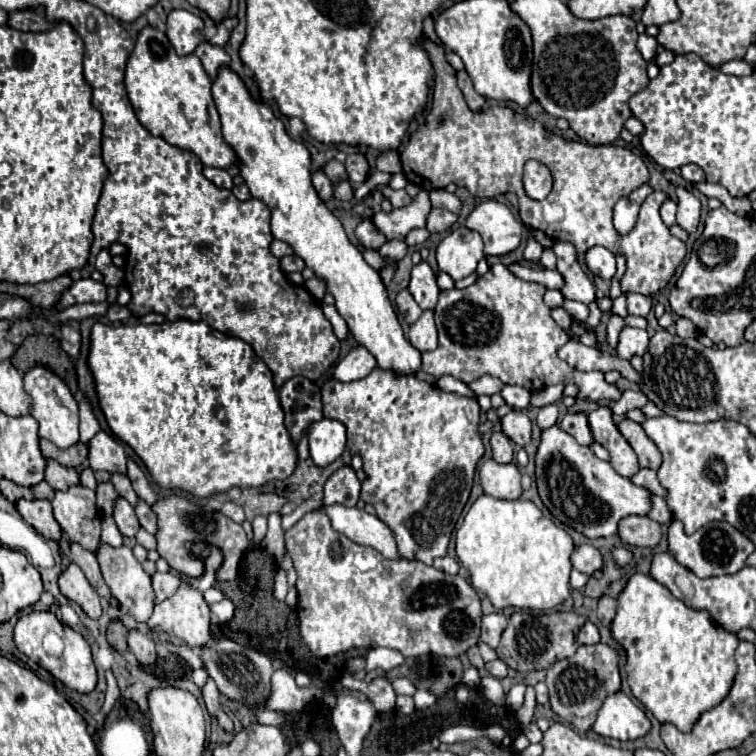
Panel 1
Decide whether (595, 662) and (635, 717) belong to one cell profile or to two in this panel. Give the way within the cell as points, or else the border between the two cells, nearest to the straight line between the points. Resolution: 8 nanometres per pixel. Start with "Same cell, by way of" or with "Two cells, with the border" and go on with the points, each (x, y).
Two cells, with the border (592, 731), (592, 726), (594, 726), (595, 719), (598, 717), (598, 712), (602, 708), (604, 700), (608, 696), (617, 694), (620, 691)

